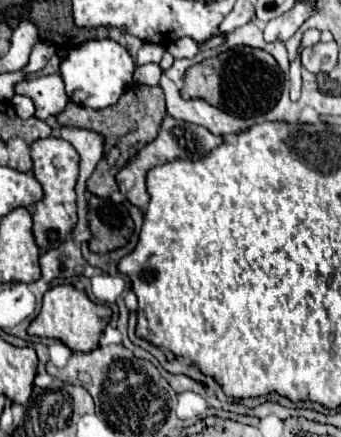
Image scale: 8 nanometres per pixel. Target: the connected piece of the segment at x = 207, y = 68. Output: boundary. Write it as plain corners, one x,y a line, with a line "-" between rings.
234,47
220,53
218,57
192,65
184,75
182,97
200,97
230,115
256,117
276,105
276,101
280,99
276,95
282,93
282,85
282,71
276,69
276,61
270,53
254,47

